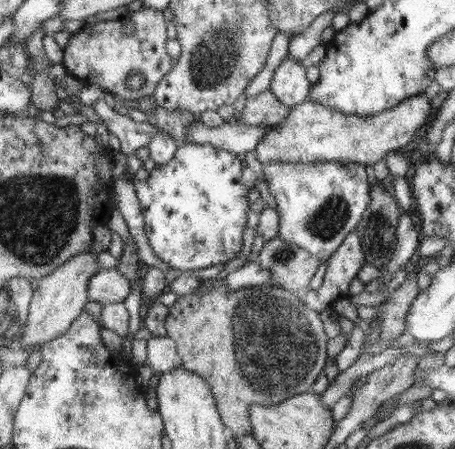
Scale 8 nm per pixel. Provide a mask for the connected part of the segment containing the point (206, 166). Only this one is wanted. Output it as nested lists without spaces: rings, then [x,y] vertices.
[[[180,143],[178,145],[173,159],[167,163],[167,165],[156,165],[151,174],[145,180],[139,180],[135,174],[129,172],[129,165],[127,164],[126,155],[119,150],[113,154],[112,159],[113,171],[112,176],[115,177],[127,177],[133,187],[135,187],[135,193],[140,201],[141,209],[144,215],[144,230],[147,234],[147,239],[152,251],[159,257],[164,263],[169,264],[172,268],[176,268],[184,273],[191,273],[197,269],[205,269],[205,267],[211,267],[211,265],[226,264],[230,260],[237,258],[241,249],[243,249],[243,233],[245,233],[245,224],[247,223],[247,211],[249,211],[249,199],[247,193],[250,189],[245,187],[243,181],[241,181],[241,173],[243,171],[243,163],[237,158],[237,154],[231,153],[224,149],[217,149],[213,145],[193,145],[193,143]]]

